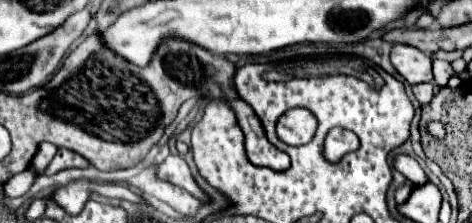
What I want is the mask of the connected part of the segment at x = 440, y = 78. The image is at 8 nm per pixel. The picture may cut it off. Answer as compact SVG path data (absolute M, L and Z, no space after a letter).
M438 59L434 61L434 81L438 87L446 87L446 83L452 75L454 75L454 71L448 61L438 61Z

